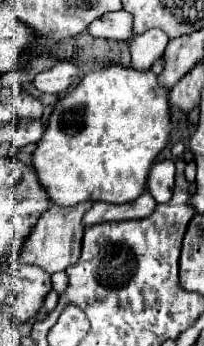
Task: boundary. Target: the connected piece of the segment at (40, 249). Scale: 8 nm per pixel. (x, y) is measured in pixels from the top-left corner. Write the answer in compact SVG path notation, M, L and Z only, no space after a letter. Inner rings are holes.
M90 201L78 203L74 207L50 205L50 209L46 213L42 213L42 217L38 219L30 237L26 239L22 255L20 255L20 263L38 265L50 275L58 273L58 271L64 271L68 265L76 263L78 257L80 257L80 243L82 243L82 235L84 235L82 217L90 209L90 205L92 205Z

